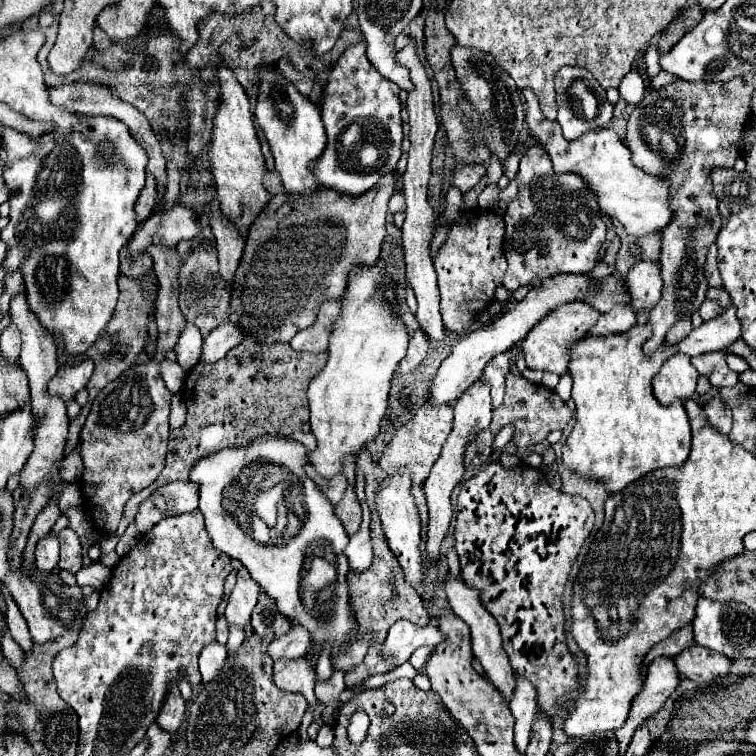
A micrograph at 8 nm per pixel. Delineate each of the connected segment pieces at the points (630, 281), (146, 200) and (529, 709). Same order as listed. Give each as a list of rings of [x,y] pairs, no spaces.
[[[638,262],[636,268],[628,272],[626,286],[632,296],[632,310],[636,312],[640,298],[644,296],[642,308],[652,308],[662,294],[662,276],[660,276],[660,264],[658,262]]]
[[[146,176],[146,184],[144,184],[144,188],[136,200],[136,208],[134,208],[138,224],[142,224],[152,214],[154,202],[156,202],[156,180],[154,180],[154,176]]]
[[[516,674],[516,688],[510,698],[510,712],[516,718],[514,744],[520,752],[524,752],[530,740],[530,728],[538,712],[538,704],[536,704],[536,688],[530,684],[530,680],[526,680],[520,674]]]

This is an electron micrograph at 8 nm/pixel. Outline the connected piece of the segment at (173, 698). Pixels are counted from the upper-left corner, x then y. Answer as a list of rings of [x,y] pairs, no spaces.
[[[176,684],[168,688],[168,698],[164,698],[164,708],[160,708],[160,716],[156,718],[158,726],[176,736],[180,732],[180,724],[184,722],[186,714],[186,702],[178,690]]]

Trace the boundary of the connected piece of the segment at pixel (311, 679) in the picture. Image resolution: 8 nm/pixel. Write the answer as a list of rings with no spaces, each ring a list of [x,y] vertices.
[[[306,656],[300,658],[280,658],[274,662],[274,682],[280,690],[286,692],[298,692],[308,700],[308,709],[302,719],[302,724],[298,729],[299,738],[303,742],[309,741],[307,729],[312,723],[312,712],[316,705],[314,696],[314,686],[316,686],[316,668],[310,664]]]

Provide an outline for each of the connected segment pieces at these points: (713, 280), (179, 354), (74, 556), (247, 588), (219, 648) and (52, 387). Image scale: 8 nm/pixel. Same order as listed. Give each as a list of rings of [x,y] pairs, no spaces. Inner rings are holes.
[[[712,244],[708,250],[704,274],[706,274],[706,280],[710,286],[722,286],[722,282],[718,280],[718,266],[716,266],[716,244]]]
[[[188,322],[184,326],[184,330],[178,336],[174,352],[176,352],[176,362],[186,372],[190,372],[198,364],[200,352],[202,352],[202,334],[200,334],[200,330],[194,324]]]
[[[64,528],[58,532],[60,540],[60,570],[68,572],[78,572],[82,568],[82,550],[80,550],[80,540],[72,528]]]
[[[242,566],[238,570],[236,586],[234,586],[234,590],[228,598],[228,606],[226,606],[226,612],[224,612],[228,624],[246,626],[250,622],[250,614],[256,606],[258,592],[260,592],[260,586],[252,580],[252,576],[248,576],[248,570]]]
[[[212,642],[208,644],[202,654],[200,654],[200,674],[202,674],[202,682],[210,682],[218,670],[224,666],[226,662],[226,646],[220,642]]]
[[[86,358],[84,362],[72,368],[58,368],[56,376],[48,384],[48,392],[54,396],[60,396],[62,400],[72,400],[76,392],[88,384],[92,370],[94,370],[94,364],[90,358]]]

